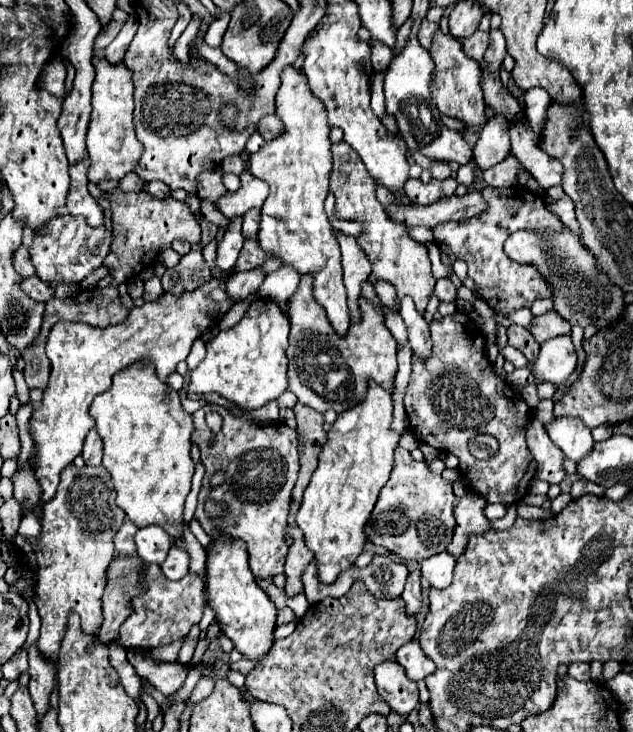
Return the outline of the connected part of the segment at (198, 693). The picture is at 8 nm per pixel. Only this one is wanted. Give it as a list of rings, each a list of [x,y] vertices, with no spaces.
[[[206,675],[206,677],[202,677],[202,679],[198,681],[198,685],[194,687],[190,701],[192,701],[192,703],[202,701],[204,697],[208,697],[208,695],[212,693],[212,687],[214,687],[214,679],[212,679],[212,677],[208,677],[208,675]]]

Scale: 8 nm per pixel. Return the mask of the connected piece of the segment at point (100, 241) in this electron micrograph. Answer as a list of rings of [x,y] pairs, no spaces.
[[[60,215],[52,219],[40,235],[34,237],[34,243],[30,247],[32,263],[36,267],[36,275],[52,285],[52,283],[80,283],[84,277],[88,277],[96,267],[100,267],[110,251],[112,233],[106,231],[106,227],[90,227],[86,225],[84,217],[72,217],[72,215]]]

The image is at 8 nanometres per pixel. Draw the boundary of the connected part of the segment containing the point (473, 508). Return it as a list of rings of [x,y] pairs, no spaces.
[[[468,491],[456,505],[456,529],[452,543],[448,545],[448,553],[452,557],[460,557],[468,545],[468,537],[476,533],[486,533],[490,529],[490,521],[482,515],[486,501],[474,491]]]

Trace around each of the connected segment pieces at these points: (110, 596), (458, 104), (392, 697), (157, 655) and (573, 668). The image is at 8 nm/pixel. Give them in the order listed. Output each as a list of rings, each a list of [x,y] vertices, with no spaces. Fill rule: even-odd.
[[[114,557],[114,561],[108,567],[108,583],[102,599],[104,623],[98,631],[98,639],[104,645],[118,641],[118,627],[132,613],[128,601],[132,595],[140,591],[138,565],[140,565],[140,559]]]
[[[442,31],[436,33],[436,39],[430,47],[430,53],[432,53],[432,59],[436,63],[434,87],[432,87],[434,105],[440,109],[440,113],[462,121],[466,129],[478,131],[488,121],[486,103],[484,103],[482,87],[480,87],[480,81],[482,81],[480,65],[464,55],[460,41],[456,41],[454,37],[446,37]]]
[[[380,663],[374,669],[374,675],[380,697],[390,705],[394,713],[408,715],[420,705],[418,687],[416,683],[408,681],[408,675],[404,673],[404,669],[400,669],[400,663]]]
[[[186,637],[180,639],[180,641],[176,641],[174,643],[158,647],[152,650],[152,658],[158,659],[160,661],[157,662],[174,662],[177,660],[178,653],[182,647]]]
[[[572,663],[568,667],[568,675],[578,679],[578,681],[588,681],[590,679],[590,671],[588,669],[590,669],[588,663]]]

